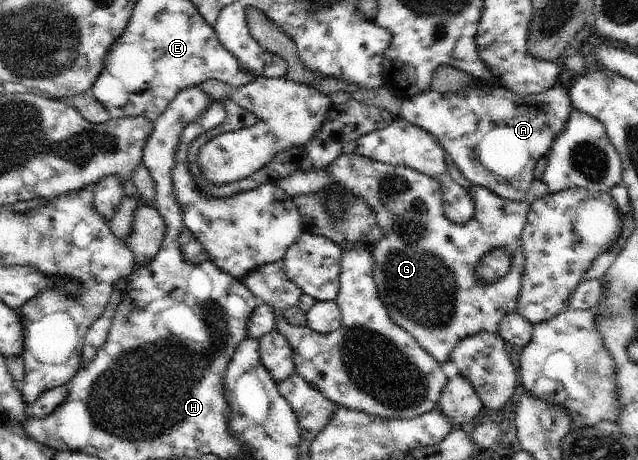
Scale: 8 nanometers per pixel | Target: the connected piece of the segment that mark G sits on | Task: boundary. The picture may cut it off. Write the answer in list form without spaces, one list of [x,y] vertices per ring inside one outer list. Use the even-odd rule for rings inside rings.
[[[356,152],[341,154],[327,167],[318,172],[297,172],[277,184],[290,198],[302,195],[320,194],[325,192],[325,207],[332,218],[342,218],[345,209],[345,191],[354,198],[361,198],[374,213],[378,226],[382,229],[383,237],[377,246],[368,249],[375,262],[374,280],[378,294],[393,322],[410,333],[417,343],[436,362],[449,362],[452,351],[465,338],[486,331],[498,334],[500,323],[509,314],[515,312],[522,288],[525,273],[525,258],[522,247],[522,231],[526,226],[529,214],[529,204],[509,201],[500,198],[486,187],[472,188],[471,195],[476,203],[474,216],[466,224],[456,224],[445,215],[443,192],[440,185],[431,176],[416,172],[411,168],[384,164]],[[504,248],[513,256],[512,268],[504,278],[494,284],[484,284],[476,280],[475,266],[489,254],[491,250]]]

